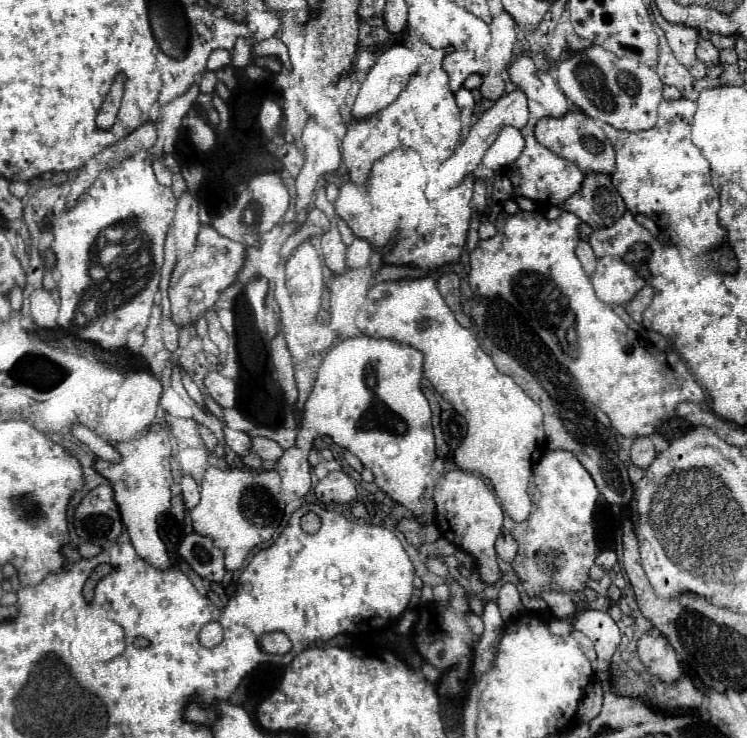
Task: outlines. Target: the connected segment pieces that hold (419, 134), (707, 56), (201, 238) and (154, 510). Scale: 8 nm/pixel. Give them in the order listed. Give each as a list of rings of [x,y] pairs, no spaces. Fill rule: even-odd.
[[[421,45],[421,61],[417,73],[411,77],[407,87],[401,91],[397,101],[393,101],[383,111],[371,115],[369,119],[351,119],[347,125],[347,133],[341,143],[343,161],[349,169],[351,181],[357,185],[363,185],[371,165],[375,159],[387,155],[395,147],[411,147],[425,161],[445,161],[457,145],[461,143],[461,115],[459,107],[455,103],[455,97],[447,85],[449,77],[441,67],[441,61],[445,57],[445,51],[435,51],[431,47]]]
[[[701,35],[697,41],[697,59],[703,63],[719,63],[719,49]]]
[[[201,223],[193,253],[185,255],[177,261],[173,275],[171,275],[171,283],[169,283],[173,321],[179,327],[193,323],[203,311],[213,307],[213,303],[219,299],[223,289],[227,289],[233,283],[237,271],[243,265],[243,255],[245,255],[245,249],[241,243],[235,243],[235,241],[223,237],[211,225]]]
[[[151,425],[141,437],[127,441],[127,443],[111,443],[117,453],[121,455],[121,461],[117,463],[109,463],[105,459],[95,459],[93,461],[93,469],[103,475],[111,487],[113,487],[113,499],[119,507],[119,515],[123,521],[123,527],[127,529],[131,543],[135,547],[135,551],[147,559],[149,563],[153,563],[155,567],[169,567],[169,557],[167,557],[167,549],[163,545],[162,539],[159,539],[157,519],[159,515],[166,513],[171,505],[172,492],[169,487],[174,483],[174,478],[171,470],[171,443],[169,443],[169,435],[161,425]]]

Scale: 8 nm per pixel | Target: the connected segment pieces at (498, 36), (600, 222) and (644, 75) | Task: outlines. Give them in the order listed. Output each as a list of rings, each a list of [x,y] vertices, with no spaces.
[[[501,11],[497,17],[493,17],[491,21],[491,35],[493,35],[493,43],[489,47],[489,59],[493,63],[493,73],[503,71],[511,57],[513,57],[513,45],[515,45],[515,21],[507,11]]]
[[[587,173],[581,189],[563,203],[563,209],[597,229],[613,225],[625,213],[625,203],[609,175]]]
[[[591,45],[559,65],[557,81],[573,107],[585,111],[595,121],[621,131],[653,129],[657,123],[657,107],[663,101],[663,83],[655,69],[635,59],[617,57],[603,47]]]

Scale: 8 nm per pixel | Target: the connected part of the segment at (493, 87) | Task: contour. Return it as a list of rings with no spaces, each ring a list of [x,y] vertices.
[[[487,75],[487,77],[483,77],[479,91],[481,91],[481,97],[497,101],[505,93],[505,83],[499,75]]]

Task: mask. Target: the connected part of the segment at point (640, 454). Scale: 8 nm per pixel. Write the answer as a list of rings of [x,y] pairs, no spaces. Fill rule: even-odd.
[[[635,437],[633,445],[631,445],[631,461],[633,465],[641,467],[641,469],[647,469],[649,463],[653,463],[657,451],[651,443],[649,437]]]

